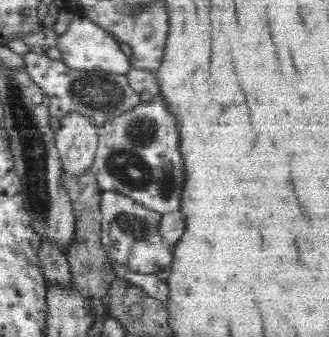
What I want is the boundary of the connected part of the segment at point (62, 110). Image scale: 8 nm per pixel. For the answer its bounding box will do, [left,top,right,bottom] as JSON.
[21,52,140,128]

